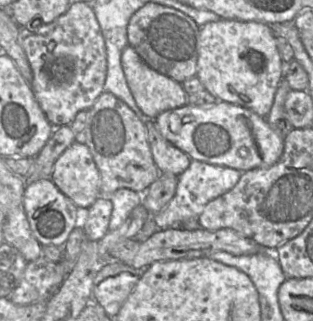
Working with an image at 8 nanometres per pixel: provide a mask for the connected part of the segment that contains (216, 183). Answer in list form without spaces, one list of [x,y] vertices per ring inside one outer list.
[[[192,160],[189,167],[177,177],[177,189],[172,200],[163,210],[151,217],[161,230],[182,227],[187,230],[201,228],[197,218],[202,214],[206,205],[234,188],[241,174],[242,172],[237,169]]]

